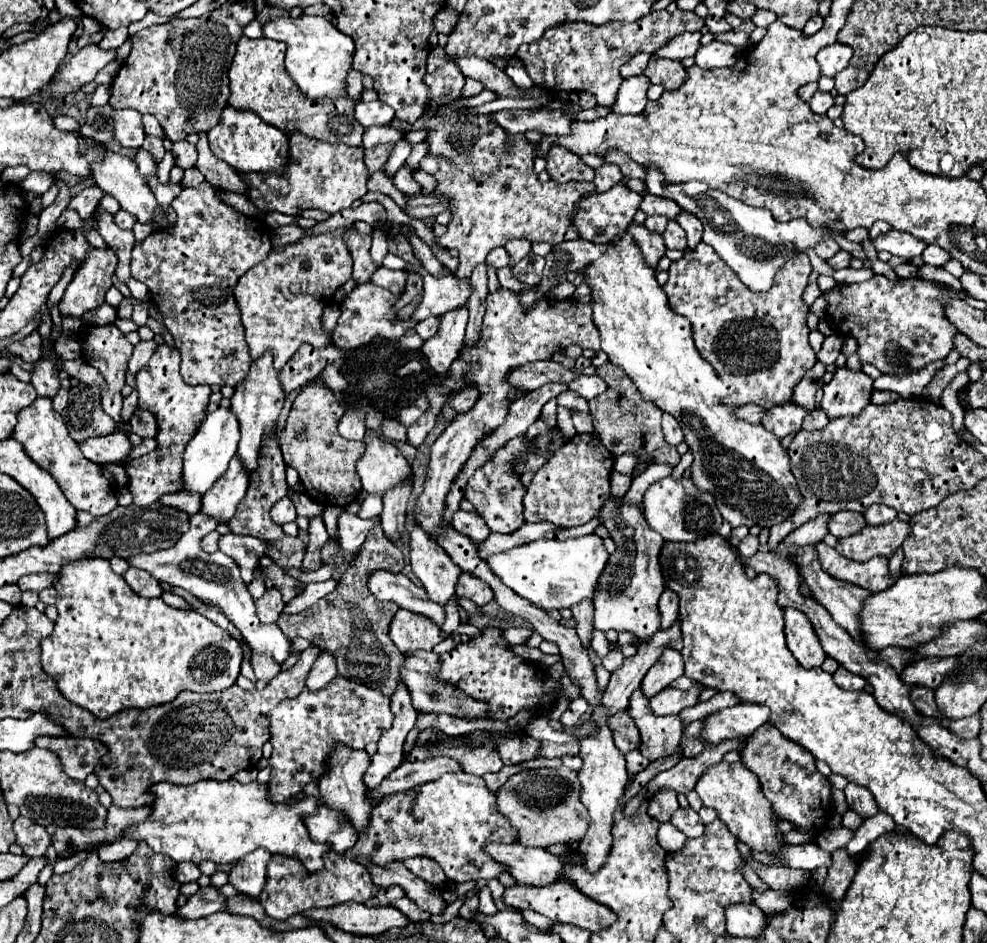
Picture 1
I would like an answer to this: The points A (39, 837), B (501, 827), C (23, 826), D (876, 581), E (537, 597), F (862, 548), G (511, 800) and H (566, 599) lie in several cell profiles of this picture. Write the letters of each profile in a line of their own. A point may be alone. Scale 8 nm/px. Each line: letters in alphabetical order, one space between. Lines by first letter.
A C
B
D
E H
F
G

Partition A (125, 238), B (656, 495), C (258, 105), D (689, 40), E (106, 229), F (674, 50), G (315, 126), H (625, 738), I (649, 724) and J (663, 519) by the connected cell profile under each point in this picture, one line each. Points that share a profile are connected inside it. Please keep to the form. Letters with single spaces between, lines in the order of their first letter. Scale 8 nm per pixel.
A E
B J
C G
D F
H
I

